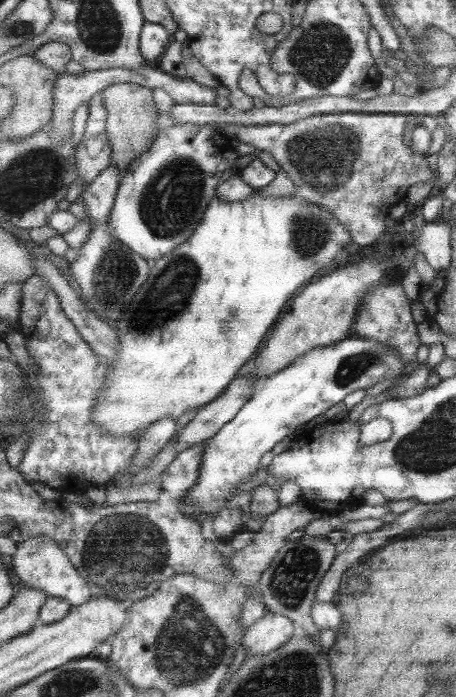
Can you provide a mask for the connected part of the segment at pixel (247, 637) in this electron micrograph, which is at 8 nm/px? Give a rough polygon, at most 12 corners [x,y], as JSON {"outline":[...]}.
{"outline":[[267,613],[244,632],[246,658],[268,654],[294,637],[293,623]]}

